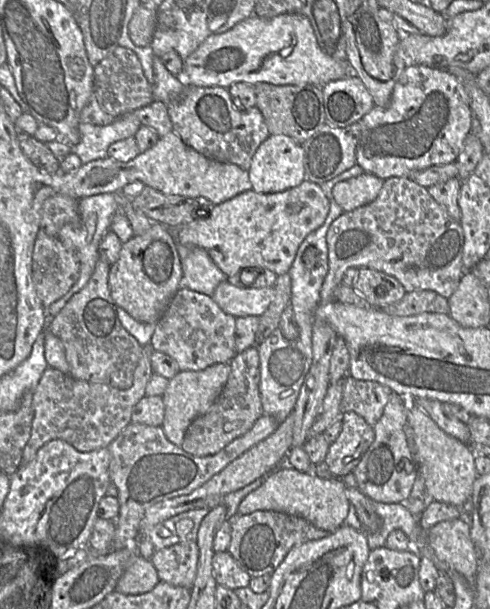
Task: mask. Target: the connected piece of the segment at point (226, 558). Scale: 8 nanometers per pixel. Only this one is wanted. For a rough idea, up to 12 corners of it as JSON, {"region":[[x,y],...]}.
{"region":[[227,551],[214,553],[213,575],[231,590],[251,577]]}

